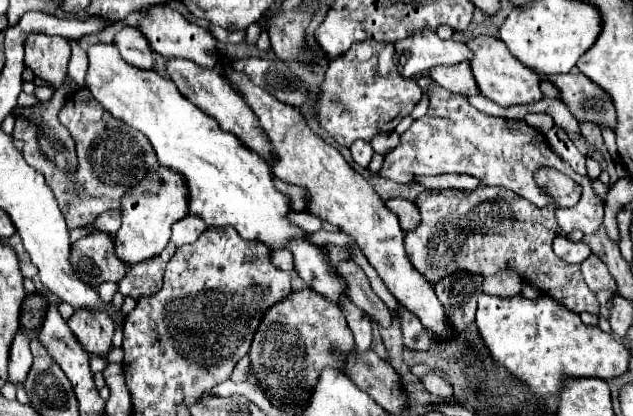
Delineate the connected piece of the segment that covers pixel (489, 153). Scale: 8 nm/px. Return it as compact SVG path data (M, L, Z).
M431 83L427 87L429 95L429 109L427 113L413 121L413 125L401 135L401 141L395 149L385 155L383 167L379 171L381 177L391 179L395 183L413 183L417 175L441 175L441 173L459 173L459 175L473 175L483 185L491 187L505 187L537 207L549 205L549 195L541 191L535 181L535 173L541 167L553 167L575 183L581 185L583 193L577 205L555 209L555 217L559 227L565 233L581 231L583 235L593 235L603 225L603 199L593 191L593 181L589 177L577 175L569 163L559 159L547 145L545 135L525 121L511 121L501 117L489 117L477 111L465 95L449 93L447 89L437 87Z

